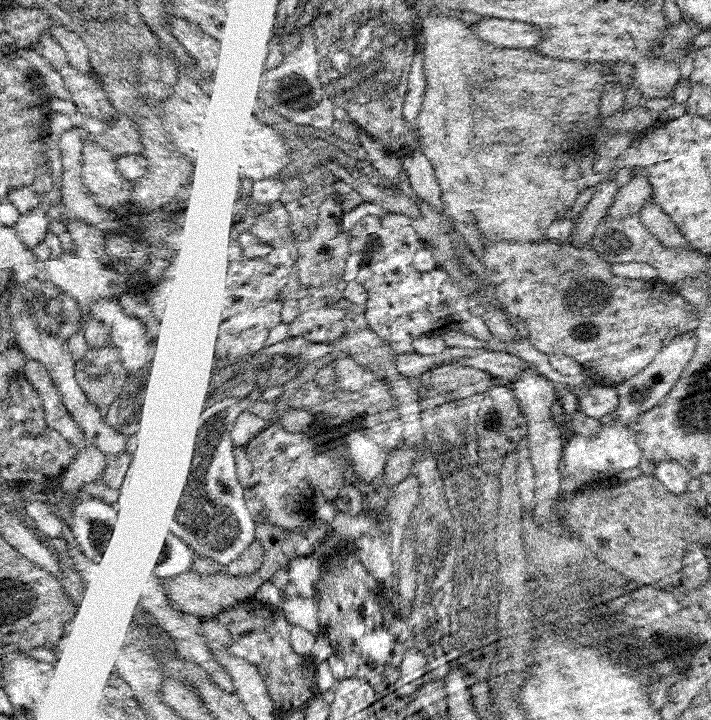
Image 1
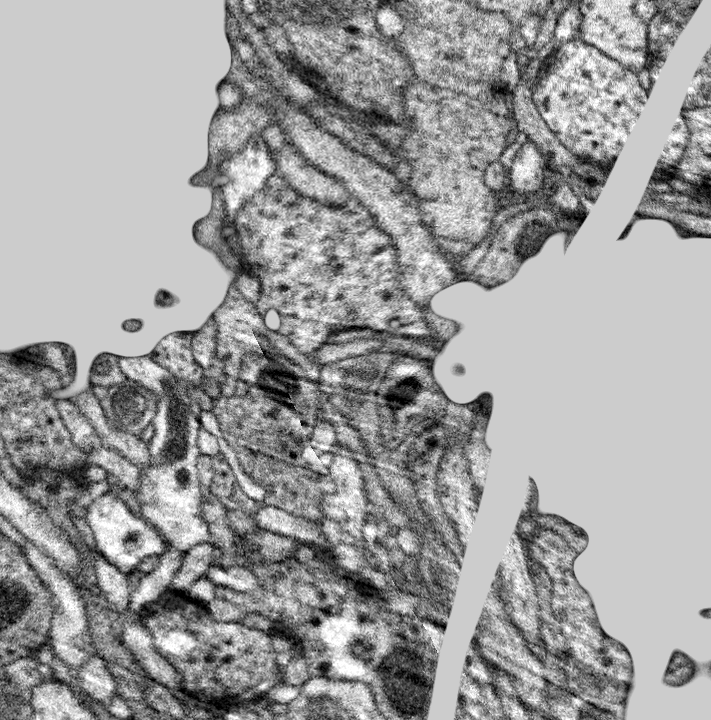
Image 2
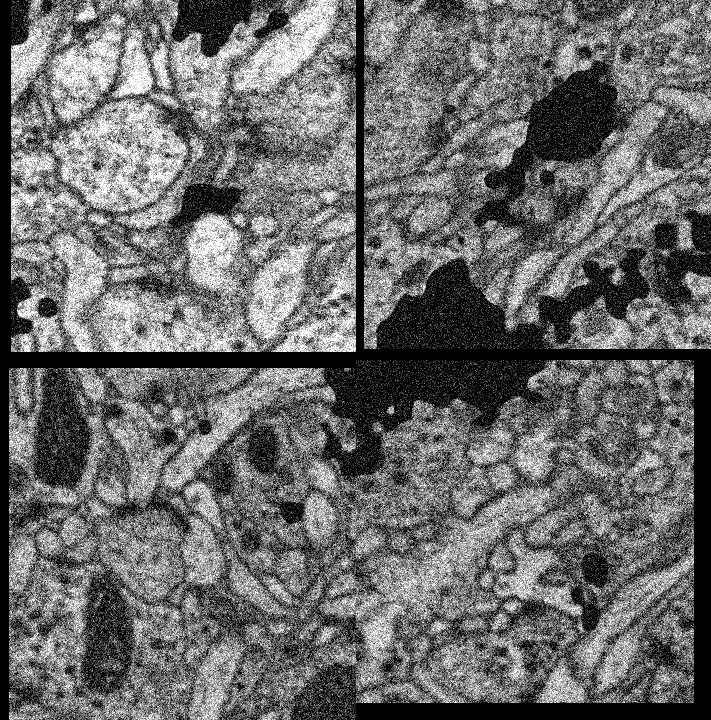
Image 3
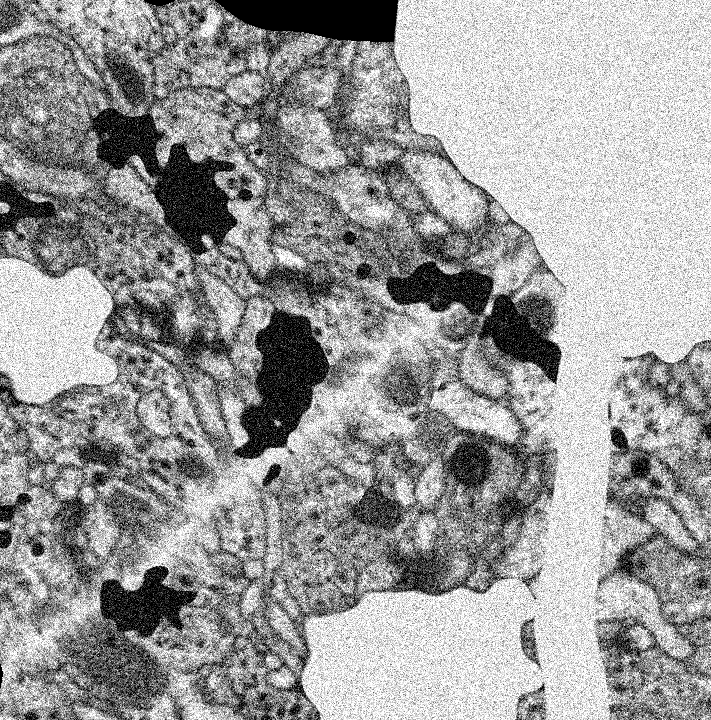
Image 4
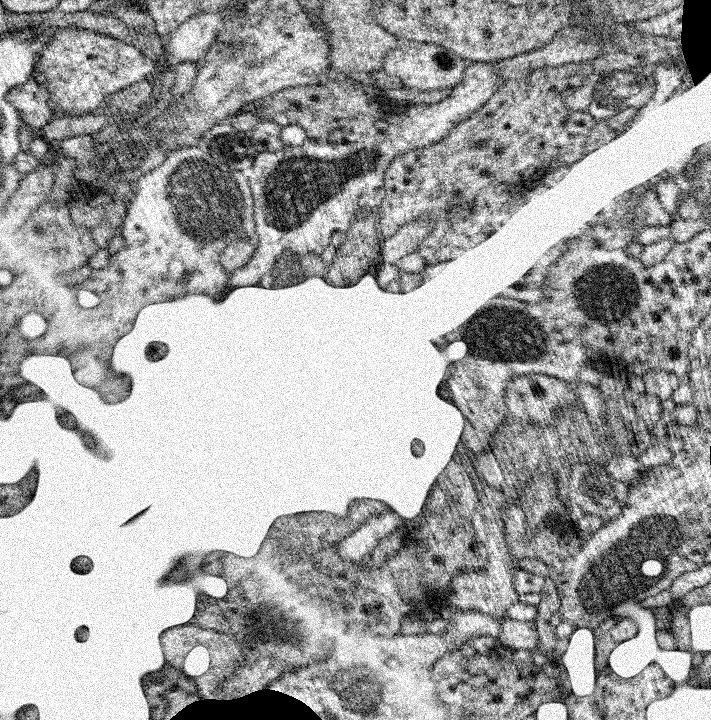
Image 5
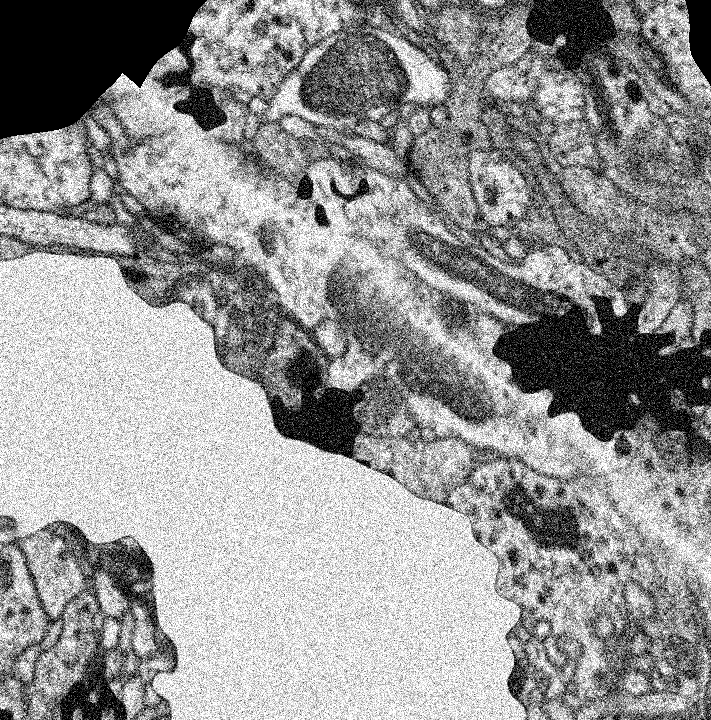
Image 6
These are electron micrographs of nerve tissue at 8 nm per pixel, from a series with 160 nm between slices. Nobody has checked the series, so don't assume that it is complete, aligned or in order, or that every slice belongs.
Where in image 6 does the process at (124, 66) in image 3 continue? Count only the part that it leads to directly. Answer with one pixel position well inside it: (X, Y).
(355, 75)

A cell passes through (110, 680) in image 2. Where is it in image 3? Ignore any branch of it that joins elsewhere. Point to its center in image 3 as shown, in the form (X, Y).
(615, 664)

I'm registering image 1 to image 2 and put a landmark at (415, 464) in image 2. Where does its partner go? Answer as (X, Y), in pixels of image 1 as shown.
(501, 498)

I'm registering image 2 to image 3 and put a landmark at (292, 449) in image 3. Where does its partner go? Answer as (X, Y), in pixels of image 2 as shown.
(374, 386)

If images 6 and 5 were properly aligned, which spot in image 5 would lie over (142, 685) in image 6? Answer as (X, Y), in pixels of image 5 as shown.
(520, 621)

